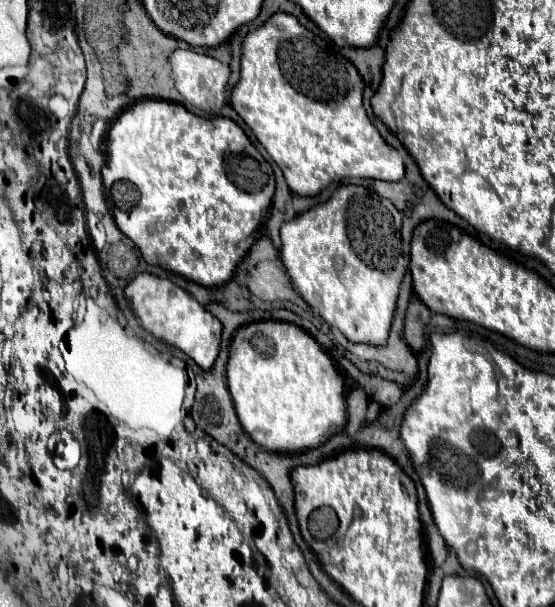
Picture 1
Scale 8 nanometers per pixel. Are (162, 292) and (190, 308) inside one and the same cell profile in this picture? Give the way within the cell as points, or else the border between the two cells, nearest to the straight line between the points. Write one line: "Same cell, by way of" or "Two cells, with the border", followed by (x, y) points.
Same cell, by way of (169, 311)

